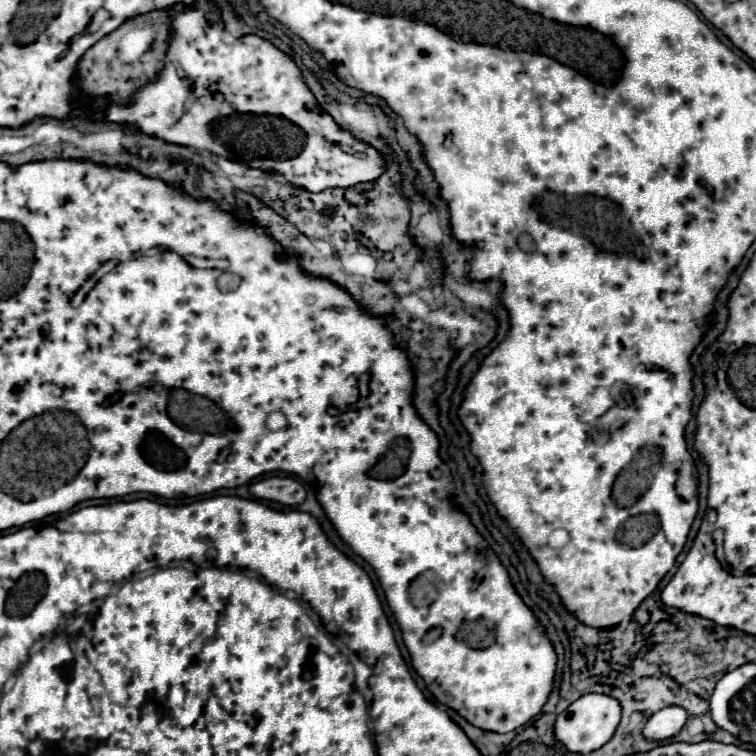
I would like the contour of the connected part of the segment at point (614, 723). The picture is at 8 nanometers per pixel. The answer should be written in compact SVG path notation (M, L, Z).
M585 694L577 698L567 710L563 710L555 720L555 738L569 750L577 754L587 754L599 750L607 744L621 722L621 704L605 694Z

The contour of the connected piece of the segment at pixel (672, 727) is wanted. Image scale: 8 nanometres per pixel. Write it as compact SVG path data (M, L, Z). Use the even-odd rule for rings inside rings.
M667 706L653 714L643 728L643 736L647 740L669 740L679 734L683 724L687 722L687 712L681 706Z

